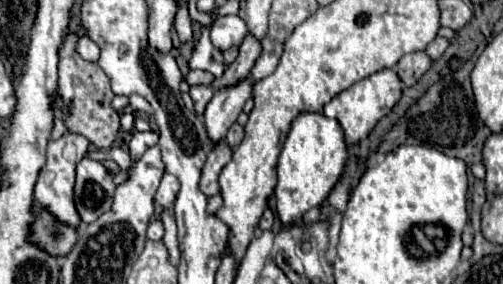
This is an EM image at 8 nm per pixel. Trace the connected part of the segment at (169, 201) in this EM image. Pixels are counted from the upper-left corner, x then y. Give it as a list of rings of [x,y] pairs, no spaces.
[[[164,173],[162,181],[158,185],[158,191],[156,191],[156,203],[160,207],[164,207],[164,209],[172,209],[174,197],[178,195],[178,189],[180,189],[178,179],[174,175],[170,175],[170,173]]]

